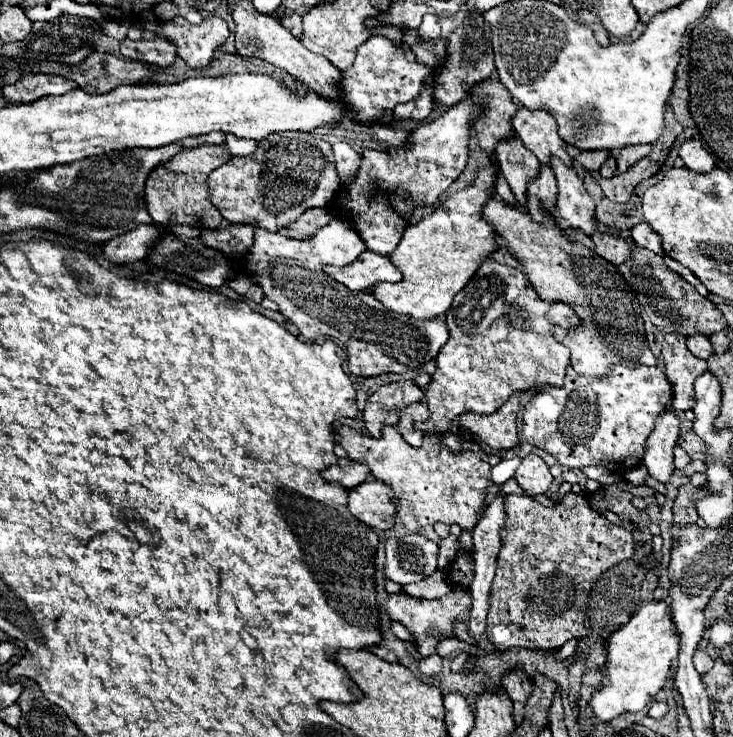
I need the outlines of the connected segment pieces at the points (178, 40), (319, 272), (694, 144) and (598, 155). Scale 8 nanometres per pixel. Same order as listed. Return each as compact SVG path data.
M177 16L171 22L147 22L145 28L173 40L179 56L191 68L205 68L213 60L213 52L227 40L227 24L221 18L209 18L195 26Z
M337 218L307 240L293 240L257 228L253 248L247 256L247 270L263 286L265 296L279 304L281 314L291 320L305 338L317 340L327 336L343 344L343 348L349 350L349 366L355 376L419 370L425 362L435 360L445 346L449 338L445 322L441 318L415 320L393 314L371 294L351 292L323 272L323 264L355 262L363 250L365 246L357 232Z
M685 140L685 142L681 144L679 156L683 158L685 166L687 166L689 170L693 170L693 172L705 174L705 172L711 172L713 166L715 166L713 158L707 154L707 150L701 146L699 140Z
M593 150L593 152L579 152L573 160L579 168L595 172L601 168L601 164L605 162L607 156L609 156L609 152L605 152L605 150Z

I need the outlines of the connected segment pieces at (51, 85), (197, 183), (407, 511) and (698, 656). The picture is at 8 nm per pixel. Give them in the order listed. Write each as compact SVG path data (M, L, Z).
M25 74L21 80L17 80L11 86L3 88L3 94L9 102L15 104L27 104L43 94L65 94L69 90L77 88L75 82L69 82L67 78L53 76L53 74Z
M195 146L189 150L181 150L181 154L173 156L169 162L157 166L147 182L145 182L145 204L155 224L167 224L169 218L179 224L189 224L195 228L217 228L221 224L221 214L209 202L207 194L207 176L231 158L225 146Z
M339 426L337 436L347 456L355 462L367 464L371 476L379 482L385 482L393 488L395 510L401 522L409 532L435 522L459 524L463 530L473 530L477 524L477 514L483 508L485 488L491 480L487 462L489 456L481 452L453 452L447 446L441 446L437 434L427 434L421 448L407 444L395 426L385 426L379 438L359 434L349 426Z
M697 650L697 652L695 652L693 664L695 664L695 670L697 670L699 674L705 674L705 672L709 672L709 670L713 668L713 660L711 660L711 656L709 656L705 650Z

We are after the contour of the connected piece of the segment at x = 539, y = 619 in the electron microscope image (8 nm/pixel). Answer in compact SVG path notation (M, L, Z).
M569 492L551 508L531 496L505 496L501 554L486 619L488 640L497 651L511 646L555 650L573 638L585 636L585 608L595 578L631 558L633 550L631 534L591 510L583 494Z

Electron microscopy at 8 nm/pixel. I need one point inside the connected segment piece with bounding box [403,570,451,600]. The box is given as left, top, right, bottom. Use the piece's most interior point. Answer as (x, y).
(435, 586)

